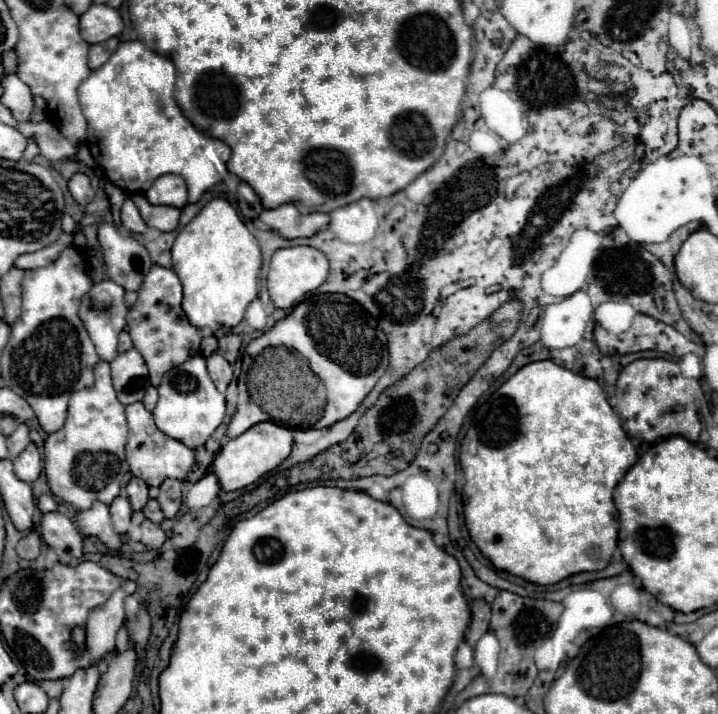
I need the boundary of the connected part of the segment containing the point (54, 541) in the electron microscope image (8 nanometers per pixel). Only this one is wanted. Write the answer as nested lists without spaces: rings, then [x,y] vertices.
[[[59,511],[41,515],[43,541],[57,553],[59,563],[69,565],[71,559],[83,557],[83,535],[77,533],[71,519]]]

